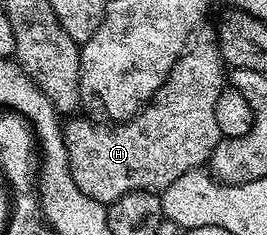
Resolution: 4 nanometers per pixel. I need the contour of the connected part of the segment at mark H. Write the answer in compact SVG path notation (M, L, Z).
M216 43L196 44L177 61L161 89L132 120L114 124L73 120L64 125L69 169L87 198L108 206L132 192L159 194L175 178L208 165L210 154L223 139L215 122L215 102L223 91L223 61Z

